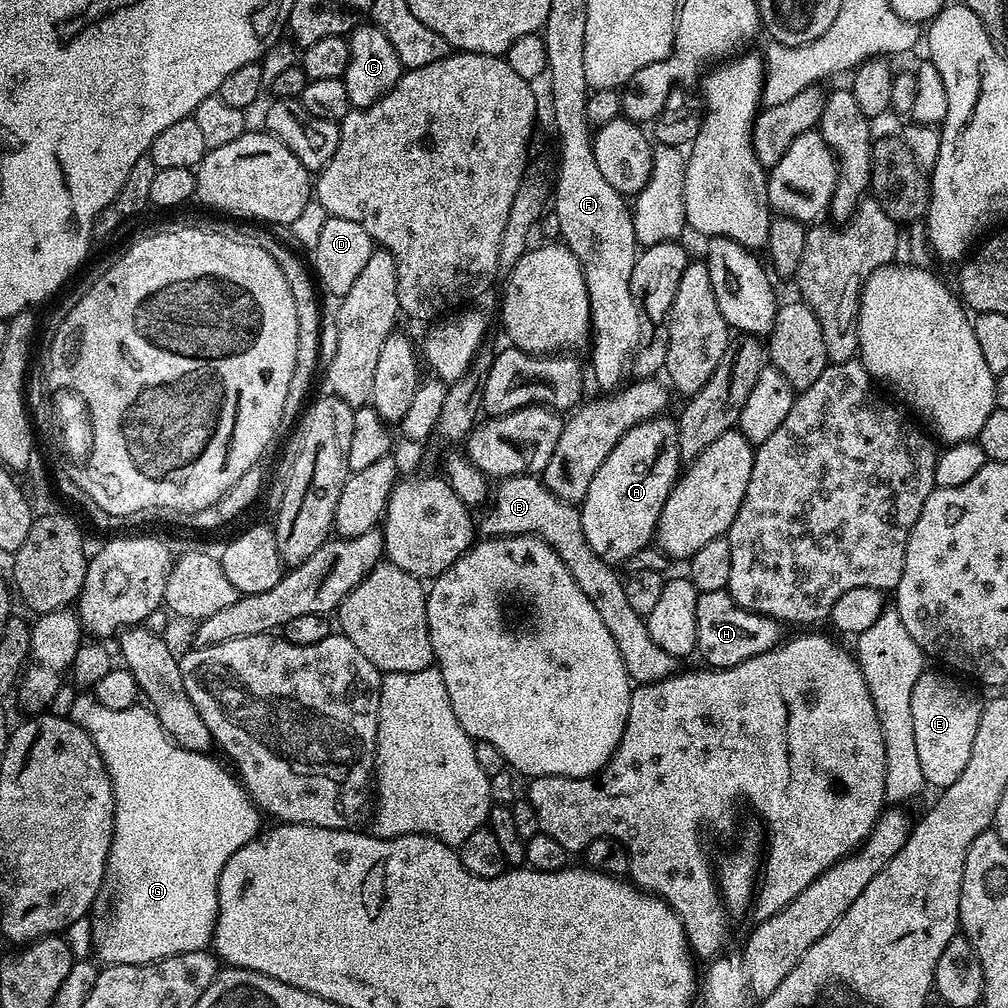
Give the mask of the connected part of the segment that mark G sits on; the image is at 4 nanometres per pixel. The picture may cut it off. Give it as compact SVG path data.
M80 694L72 700L72 705L66 709L68 719L72 720L86 730L90 742L98 750L102 762L109 767L108 776L112 780L112 793L114 794L114 826L112 827L112 845L108 851L108 869L104 871L103 891L108 892L108 913L100 916L92 924L92 944L96 947L95 959L101 965L110 964L153 964L162 958L170 958L174 954L186 954L187 952L202 952L211 945L212 932L216 928L216 915L218 914L218 882L226 862L242 846L246 846L251 840L256 839L261 831L260 819L262 813L252 802L252 797L244 791L243 784L231 771L228 772L215 760L215 755L206 752L191 752L182 746L178 746L164 733L162 726L157 724L156 717L151 715L149 709L144 706L128 708L127 710L109 710L96 700L95 695Z

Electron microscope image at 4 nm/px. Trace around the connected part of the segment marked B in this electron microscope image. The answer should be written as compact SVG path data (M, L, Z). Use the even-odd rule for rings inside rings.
M536 474L506 476L497 484L484 512L488 513L482 518L479 517L479 535L484 538L525 534L540 536L562 558L566 570L570 570L586 598L594 602L594 610L598 610L602 622L606 622L606 630L610 630L610 638L614 638L614 646L618 646L618 654L622 654L622 662L629 677L637 685L642 685L653 684L673 675L677 671L677 657L662 650L662 646L658 646L658 642L650 638L647 619L639 616L630 607L624 580L616 573L619 571L598 554L594 554L594 550L590 550L590 542L586 542L586 533L582 531L579 507L573 501L555 496Z

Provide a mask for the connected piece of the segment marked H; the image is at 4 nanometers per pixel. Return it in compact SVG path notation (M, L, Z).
M727 590L699 593L696 598L696 621L696 646L699 655L704 655L704 660L708 663L705 665L709 669L733 668L746 662L746 658L766 654L782 640L782 625L779 620L771 620L769 616L738 606Z

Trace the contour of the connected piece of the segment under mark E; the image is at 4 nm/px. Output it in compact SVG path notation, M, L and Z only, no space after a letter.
M926 670L918 682L914 682L910 710L913 711L914 742L918 745L925 785L932 787L933 784L936 790L943 790L958 782L958 774L962 774L966 762L970 762L981 707L981 701L976 701L958 681L940 672Z

